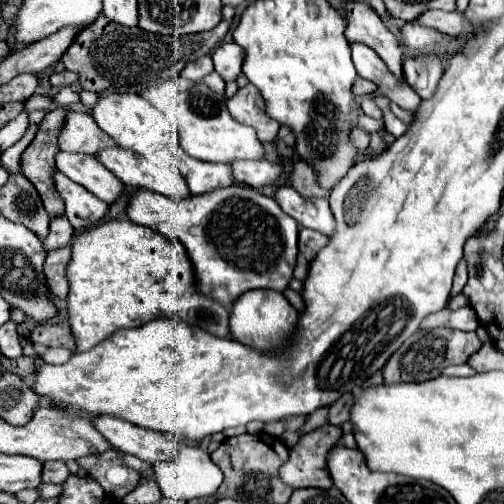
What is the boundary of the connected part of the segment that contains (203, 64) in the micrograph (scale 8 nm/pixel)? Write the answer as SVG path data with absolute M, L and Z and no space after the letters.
M204 57L204 59L198 59L198 61L192 61L188 63L184 69L182 69L182 77L188 77L192 81L198 81L200 77L204 77L206 73L214 71L212 67L212 59L210 57Z

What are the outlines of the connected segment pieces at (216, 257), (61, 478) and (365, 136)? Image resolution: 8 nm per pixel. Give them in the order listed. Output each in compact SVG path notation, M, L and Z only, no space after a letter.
M234 183L228 189L214 189L212 193L204 193L200 197L192 195L188 197L188 201L172 201L172 197L164 197L162 193L148 193L148 189L136 189L126 203L126 215L130 217L130 221L150 227L166 239L180 241L194 267L196 291L224 307L230 307L238 295L250 289L284 291L288 287L288 281L292 279L298 255L298 225L280 209L280 205L272 197L266 197L252 187Z
M46 461L42 469L42 481L44 483L64 483L70 471L66 469L64 461Z
M355 128L350 135L350 139L354 141L357 148L359 149L359 152L362 153L368 147L370 142L369 132Z

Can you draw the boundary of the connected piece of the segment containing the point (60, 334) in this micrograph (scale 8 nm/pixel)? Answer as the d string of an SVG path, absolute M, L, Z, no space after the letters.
M66 323L36 325L34 331L28 335L28 341L34 345L42 345L42 347L66 347L66 349L74 349L76 345L70 333L70 327Z

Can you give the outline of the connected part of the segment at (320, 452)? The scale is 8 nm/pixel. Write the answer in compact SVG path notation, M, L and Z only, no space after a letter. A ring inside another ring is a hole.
M322 425L306 435L290 449L288 461L280 467L280 479L292 487L332 487L332 481L326 471L326 453L340 441L342 429L334 425ZM324 469L324 477L322 477Z

